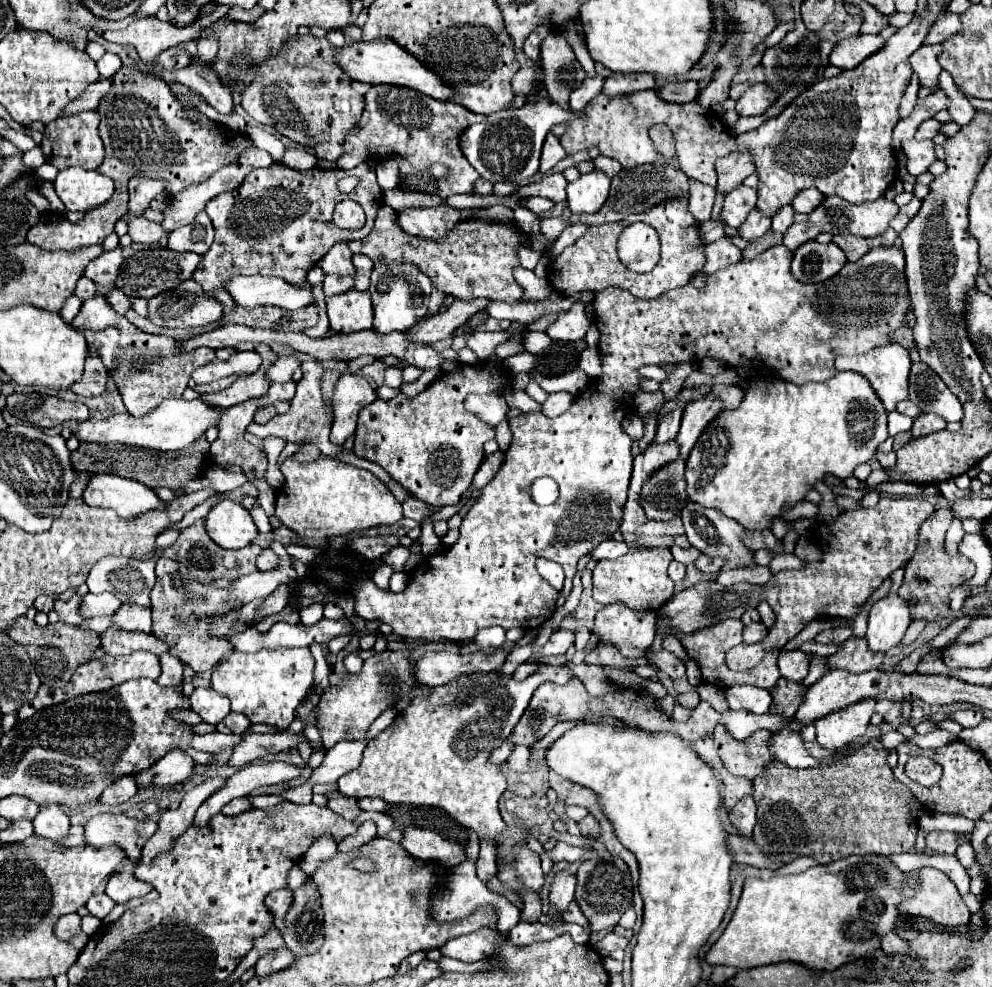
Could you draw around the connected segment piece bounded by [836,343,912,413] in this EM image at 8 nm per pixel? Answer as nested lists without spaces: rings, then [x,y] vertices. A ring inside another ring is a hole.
[[[892,343],[886,347],[876,347],[860,357],[838,357],[836,369],[838,371],[856,371],[868,379],[872,389],[876,391],[878,399],[884,403],[884,409],[890,413],[896,409],[896,403],[908,397],[908,373],[910,373],[910,355],[900,343]]]

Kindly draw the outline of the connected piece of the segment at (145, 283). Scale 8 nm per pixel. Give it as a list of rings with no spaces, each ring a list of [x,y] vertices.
[[[144,249],[144,251],[138,251],[136,255],[128,257],[122,267],[120,267],[120,273],[118,273],[118,279],[116,279],[116,287],[122,289],[128,297],[144,297],[144,299],[150,299],[166,289],[174,289],[178,287],[182,281],[188,281],[194,273],[194,269],[198,267],[200,263],[200,255],[194,255],[194,253],[176,253],[176,251],[170,251],[170,249]]]

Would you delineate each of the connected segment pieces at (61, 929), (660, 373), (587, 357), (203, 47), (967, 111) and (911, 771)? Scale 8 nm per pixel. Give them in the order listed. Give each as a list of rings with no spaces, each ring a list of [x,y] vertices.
[[[78,913],[60,917],[58,923],[56,923],[56,929],[54,929],[56,931],[56,937],[62,939],[62,941],[68,941],[68,939],[76,937],[80,933],[80,923],[82,923],[82,919],[80,919]]]
[[[658,365],[642,367],[640,371],[642,371],[642,375],[644,375],[644,377],[652,377],[652,379],[656,379],[658,383],[662,383],[662,381],[666,381],[666,379],[668,379],[668,371],[664,371],[664,369],[662,369],[662,367],[658,367]]]
[[[586,347],[580,355],[580,361],[578,361],[578,369],[582,369],[588,377],[594,379],[594,375],[598,377],[600,375],[600,361],[598,361],[598,351],[596,349],[590,349]]]
[[[200,39],[198,41],[198,51],[192,57],[192,63],[212,63],[218,51],[218,41],[212,39]]]
[[[942,71],[940,77],[938,77],[938,83],[940,83],[940,87],[942,87],[942,89],[948,93],[948,97],[950,97],[950,107],[948,107],[948,111],[950,111],[950,115],[952,115],[954,123],[958,123],[958,125],[970,123],[970,121],[974,119],[976,111],[974,111],[974,107],[970,105],[970,101],[958,91],[958,87],[952,83],[950,73]]]
[[[912,757],[906,763],[906,775],[912,781],[930,787],[930,785],[934,785],[934,783],[940,781],[942,767],[936,761],[930,761],[928,757]]]

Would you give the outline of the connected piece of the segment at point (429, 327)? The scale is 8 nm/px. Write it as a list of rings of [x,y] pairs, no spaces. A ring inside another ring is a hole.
[[[456,299],[452,307],[448,307],[444,313],[428,315],[414,329],[406,333],[406,337],[414,343],[434,343],[448,339],[460,325],[464,325],[474,313],[482,311],[490,301],[486,299],[472,299],[472,301],[460,301]]]

